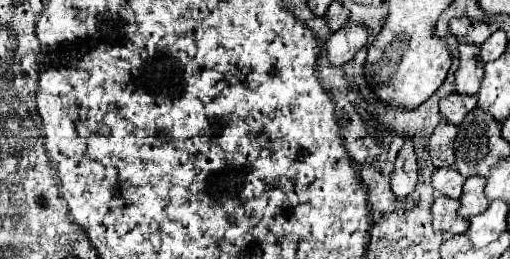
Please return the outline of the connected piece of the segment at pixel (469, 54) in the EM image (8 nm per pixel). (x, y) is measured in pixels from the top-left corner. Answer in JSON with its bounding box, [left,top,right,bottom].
[456,43,484,95]

